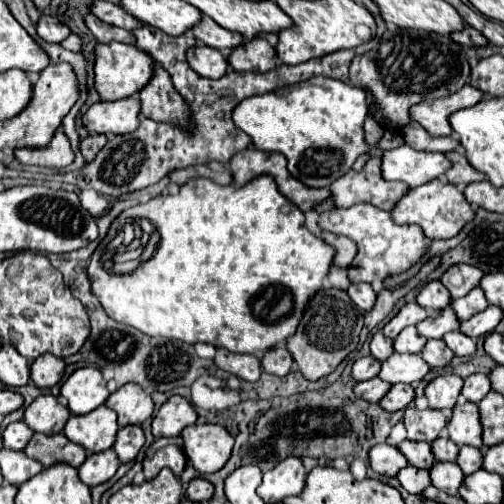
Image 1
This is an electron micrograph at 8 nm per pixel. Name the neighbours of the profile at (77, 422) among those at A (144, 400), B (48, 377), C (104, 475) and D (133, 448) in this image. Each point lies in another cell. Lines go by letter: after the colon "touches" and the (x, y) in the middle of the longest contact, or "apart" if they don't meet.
A: touches (114, 412)
B: apart
C: touches (100, 451)
D: touches (115, 437)

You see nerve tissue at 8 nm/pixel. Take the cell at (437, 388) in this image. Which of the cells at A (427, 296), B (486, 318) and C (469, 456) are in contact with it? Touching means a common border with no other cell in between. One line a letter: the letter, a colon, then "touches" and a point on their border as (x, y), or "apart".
A: apart
B: apart
C: apart

